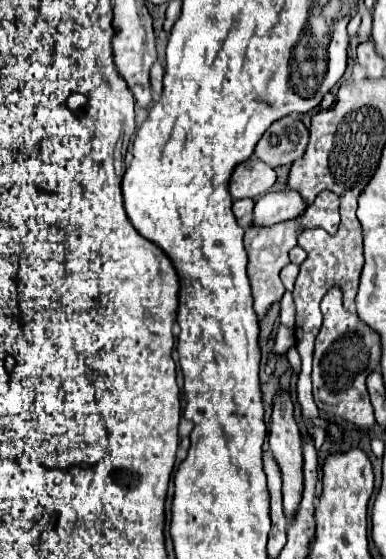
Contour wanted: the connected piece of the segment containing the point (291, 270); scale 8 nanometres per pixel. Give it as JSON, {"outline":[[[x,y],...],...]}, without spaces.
{"outline":[[[287,264],[283,270],[281,270],[281,280],[285,284],[285,288],[289,290],[289,286],[293,288],[293,282],[295,282],[295,276],[299,272],[299,266],[297,264]]]}

